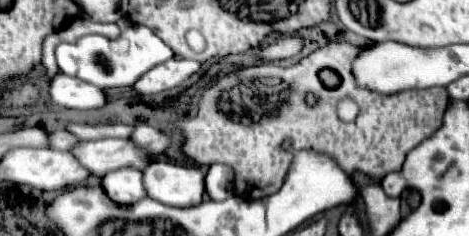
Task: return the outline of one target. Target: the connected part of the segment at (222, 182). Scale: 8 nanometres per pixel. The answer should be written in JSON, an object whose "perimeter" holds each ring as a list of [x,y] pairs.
{"perimeter":[[[210,165],[208,175],[206,175],[206,191],[210,195],[210,199],[216,201],[224,201],[230,193],[230,177],[232,177],[232,169],[226,165]]]}

